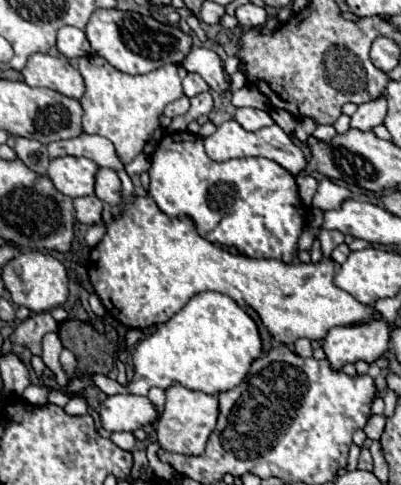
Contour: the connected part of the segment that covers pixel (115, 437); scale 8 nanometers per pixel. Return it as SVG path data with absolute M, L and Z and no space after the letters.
M111 433L111 441L125 451L131 451L135 447L135 435L133 433Z

